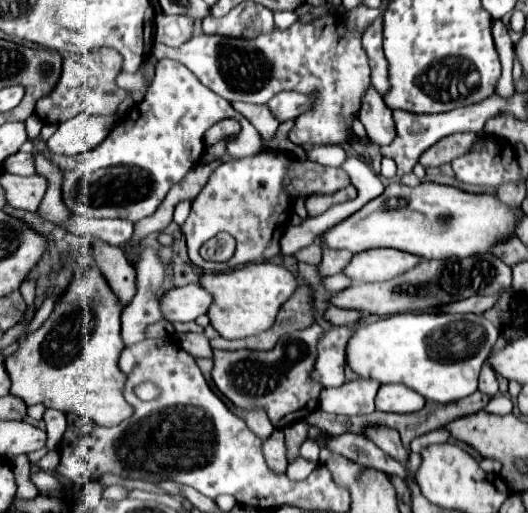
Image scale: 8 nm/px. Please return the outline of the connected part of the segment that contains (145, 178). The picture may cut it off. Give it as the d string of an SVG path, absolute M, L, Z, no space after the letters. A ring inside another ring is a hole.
M161 59L155 65L155 77L145 99L123 117L123 121L101 145L97 145L97 149L71 157L55 155L49 153L47 143L39 139L39 117L31 115L25 121L25 129L29 141L35 143L35 153L43 155L61 169L63 203L71 213L95 219L129 219L137 223L143 217L153 215L167 191L199 163L205 151L203 133L225 117L237 117L241 123L236 140L227 143L227 153L237 158L257 153L261 147L261 135L231 107L229 101L203 87L183 63Z

